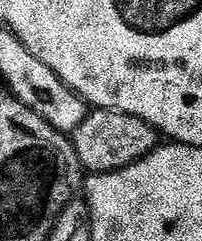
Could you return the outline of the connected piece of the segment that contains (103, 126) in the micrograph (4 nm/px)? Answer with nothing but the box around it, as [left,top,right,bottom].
[71,110,159,174]

